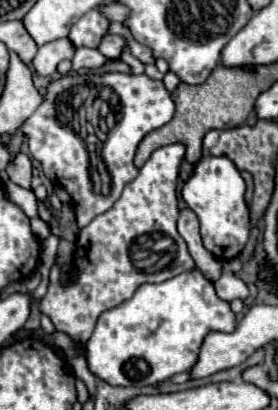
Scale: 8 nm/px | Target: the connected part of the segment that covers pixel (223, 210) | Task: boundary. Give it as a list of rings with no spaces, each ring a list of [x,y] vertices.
[[[204,155],[196,167],[192,177],[182,187],[182,197],[186,205],[198,215],[200,219],[200,235],[204,247],[216,259],[234,259],[244,249],[248,235],[250,235],[250,211],[244,201],[244,187],[238,185],[244,181],[236,165],[228,161],[228,157],[214,157]]]

